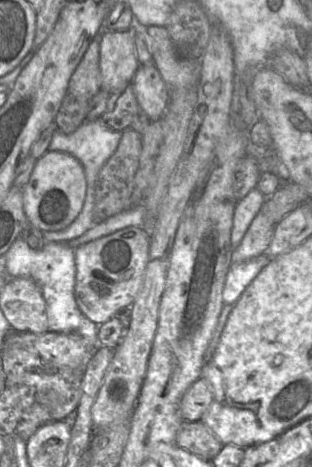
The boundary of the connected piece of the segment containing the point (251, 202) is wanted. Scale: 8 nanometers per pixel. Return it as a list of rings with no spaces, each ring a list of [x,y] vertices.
[[[254,188],[237,202],[231,230],[231,246],[233,250],[240,245],[250,224],[264,205],[266,198],[258,188]]]

